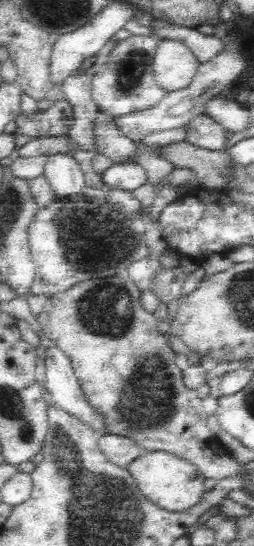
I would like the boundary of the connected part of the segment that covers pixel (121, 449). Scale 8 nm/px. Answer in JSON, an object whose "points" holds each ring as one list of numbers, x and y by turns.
{"points":[[114,434,102,435,96,444,108,462,124,468,127,468,131,461,144,453,144,450,131,439]]}

